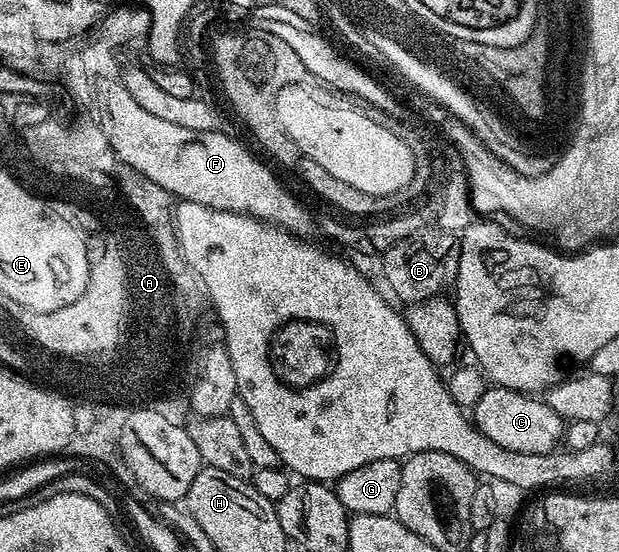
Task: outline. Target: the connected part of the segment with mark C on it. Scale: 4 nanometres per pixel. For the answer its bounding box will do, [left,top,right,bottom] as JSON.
[473,385,565,454]

